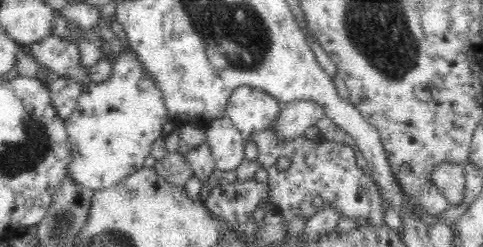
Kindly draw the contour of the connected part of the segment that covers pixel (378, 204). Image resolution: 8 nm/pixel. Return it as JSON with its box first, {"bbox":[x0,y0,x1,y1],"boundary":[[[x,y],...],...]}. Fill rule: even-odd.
{"bbox":[249,123,385,226],"boundary":[[[274,123],[270,128],[256,132],[249,138],[258,149],[259,164],[268,171],[268,187],[270,187],[268,201],[282,213],[288,224],[298,214],[309,219],[326,204],[337,208],[342,217],[354,218],[357,226],[385,224],[379,187],[356,163],[353,147],[339,145],[333,141],[328,142],[321,136],[311,141],[304,135],[279,144]],[[280,157],[286,157],[291,161],[286,170],[279,170],[276,166],[276,161]]]}

